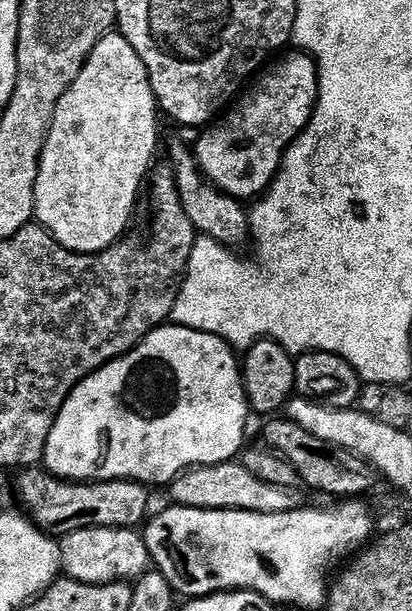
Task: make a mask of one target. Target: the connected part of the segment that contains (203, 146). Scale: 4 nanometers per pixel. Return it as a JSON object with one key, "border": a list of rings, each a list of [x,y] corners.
{"border":[[[293,51],[286,61],[272,65],[248,86],[249,94],[247,89],[224,114],[225,122],[210,124],[195,144],[197,166],[205,178],[215,188],[242,203],[260,198],[269,188],[286,151],[309,125],[317,105],[317,67],[312,57]]]}

